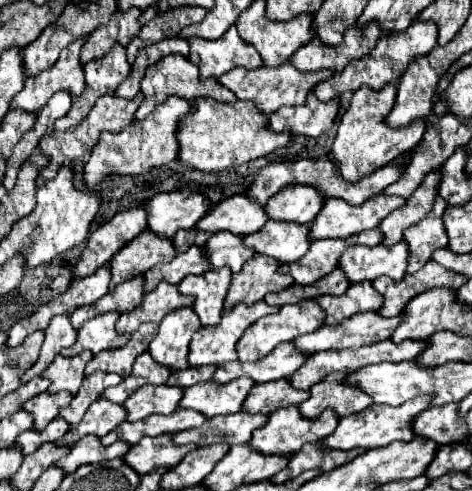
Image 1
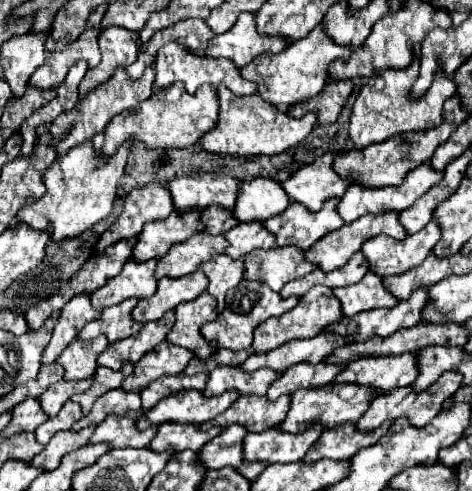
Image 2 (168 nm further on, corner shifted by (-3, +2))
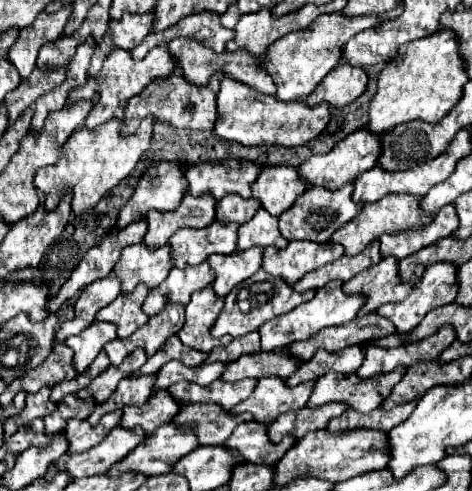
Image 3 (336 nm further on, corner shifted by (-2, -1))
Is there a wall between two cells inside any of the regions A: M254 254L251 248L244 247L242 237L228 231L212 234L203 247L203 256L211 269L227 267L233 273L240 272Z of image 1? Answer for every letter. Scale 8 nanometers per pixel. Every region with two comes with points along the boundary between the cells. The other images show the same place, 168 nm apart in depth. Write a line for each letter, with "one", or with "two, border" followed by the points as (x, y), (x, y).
A: one

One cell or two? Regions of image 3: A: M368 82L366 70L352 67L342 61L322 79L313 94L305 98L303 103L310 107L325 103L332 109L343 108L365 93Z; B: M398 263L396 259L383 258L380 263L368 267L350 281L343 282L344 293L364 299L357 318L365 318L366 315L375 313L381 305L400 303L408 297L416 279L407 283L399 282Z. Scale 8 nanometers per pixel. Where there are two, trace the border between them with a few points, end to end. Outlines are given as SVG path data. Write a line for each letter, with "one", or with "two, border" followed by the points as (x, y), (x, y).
A: one
B: one

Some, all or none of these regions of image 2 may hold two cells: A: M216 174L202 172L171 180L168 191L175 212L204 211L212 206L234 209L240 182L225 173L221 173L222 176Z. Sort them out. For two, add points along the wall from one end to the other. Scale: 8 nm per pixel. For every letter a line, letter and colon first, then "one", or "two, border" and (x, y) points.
A: one

